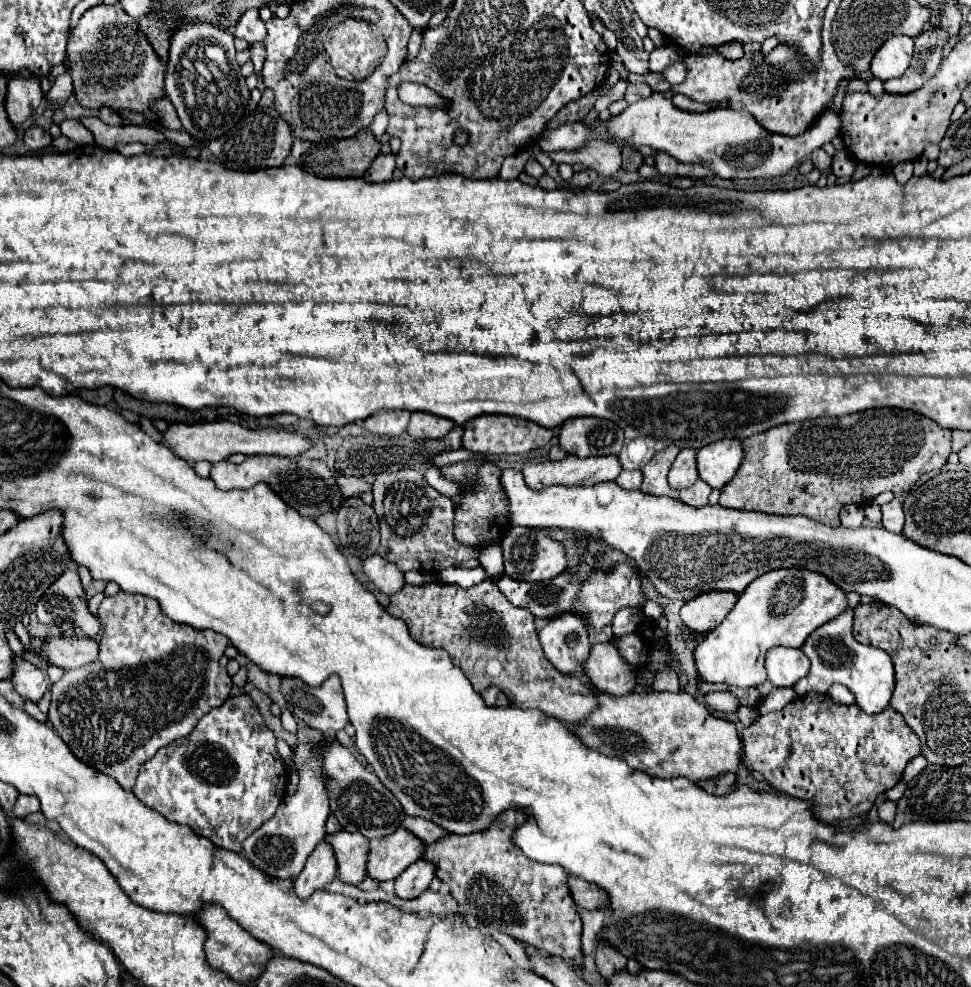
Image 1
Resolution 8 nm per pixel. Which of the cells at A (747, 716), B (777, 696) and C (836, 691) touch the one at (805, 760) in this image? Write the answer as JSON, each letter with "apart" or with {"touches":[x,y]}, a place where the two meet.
{"A":{"touches":[752,723]},"B":{"touches":[780,709]},"C":{"touches":[838,702]}}

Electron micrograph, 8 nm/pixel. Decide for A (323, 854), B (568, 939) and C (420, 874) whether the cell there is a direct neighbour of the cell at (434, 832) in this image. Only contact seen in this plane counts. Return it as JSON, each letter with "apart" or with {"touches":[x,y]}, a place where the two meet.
{"A":"apart","B":{"touches":[436,840]},"C":"apart"}

